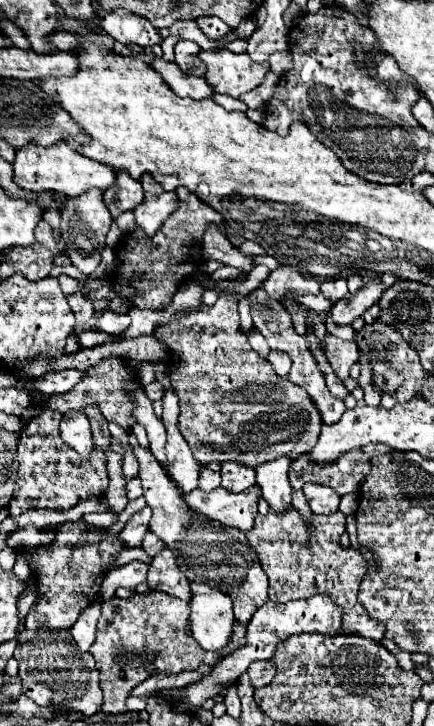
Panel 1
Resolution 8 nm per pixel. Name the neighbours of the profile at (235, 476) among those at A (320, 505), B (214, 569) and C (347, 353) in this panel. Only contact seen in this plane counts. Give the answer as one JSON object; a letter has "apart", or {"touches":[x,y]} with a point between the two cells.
{"A":"apart","B":"apart","C":"apart"}

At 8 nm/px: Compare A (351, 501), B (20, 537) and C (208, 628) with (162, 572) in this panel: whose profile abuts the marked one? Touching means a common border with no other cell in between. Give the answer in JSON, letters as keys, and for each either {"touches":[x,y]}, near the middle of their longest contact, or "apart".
{"A":"apart","B":"apart","C":{"touches":[191,592]}}

